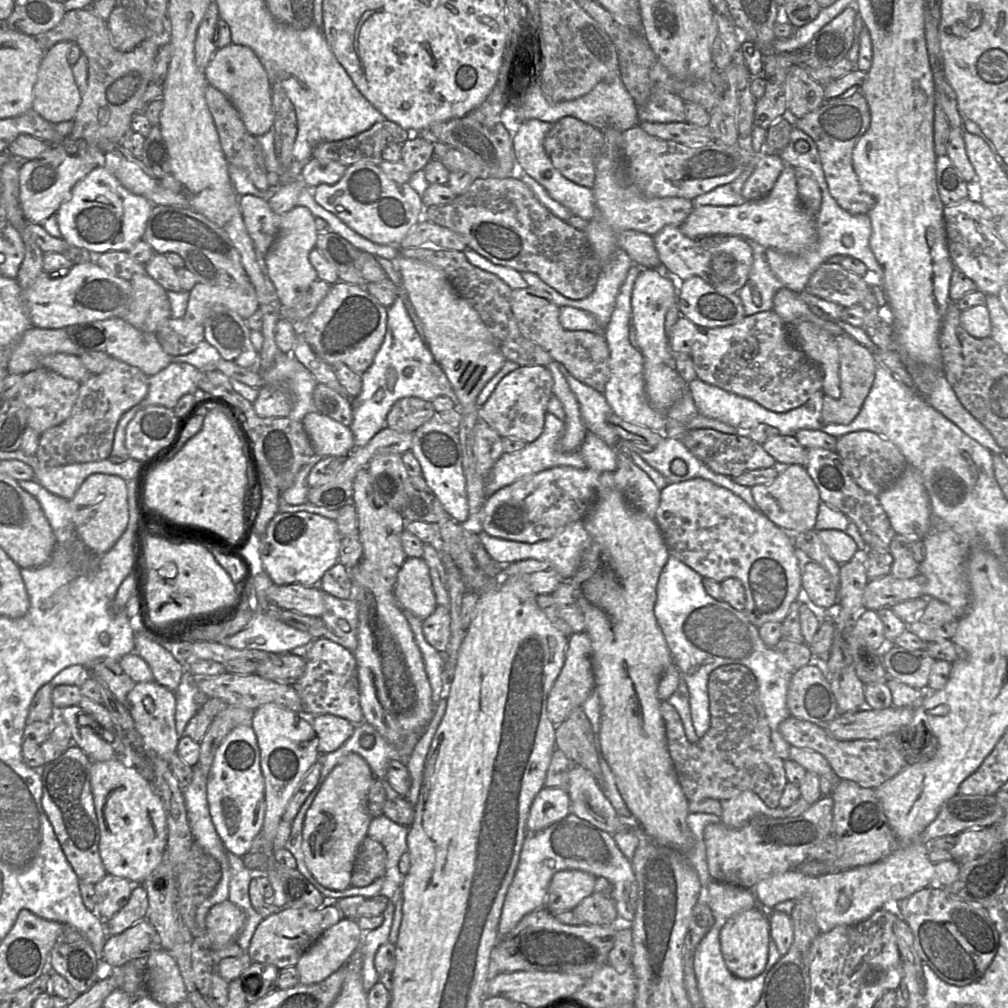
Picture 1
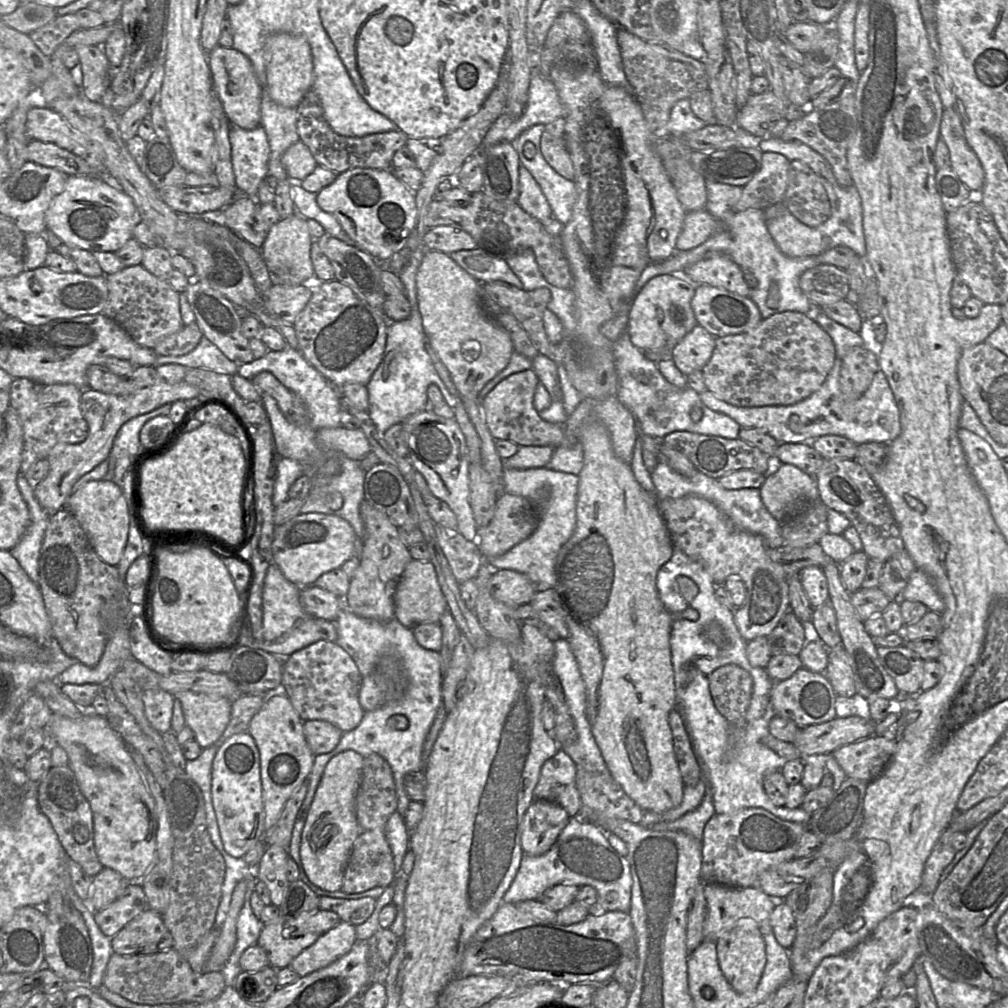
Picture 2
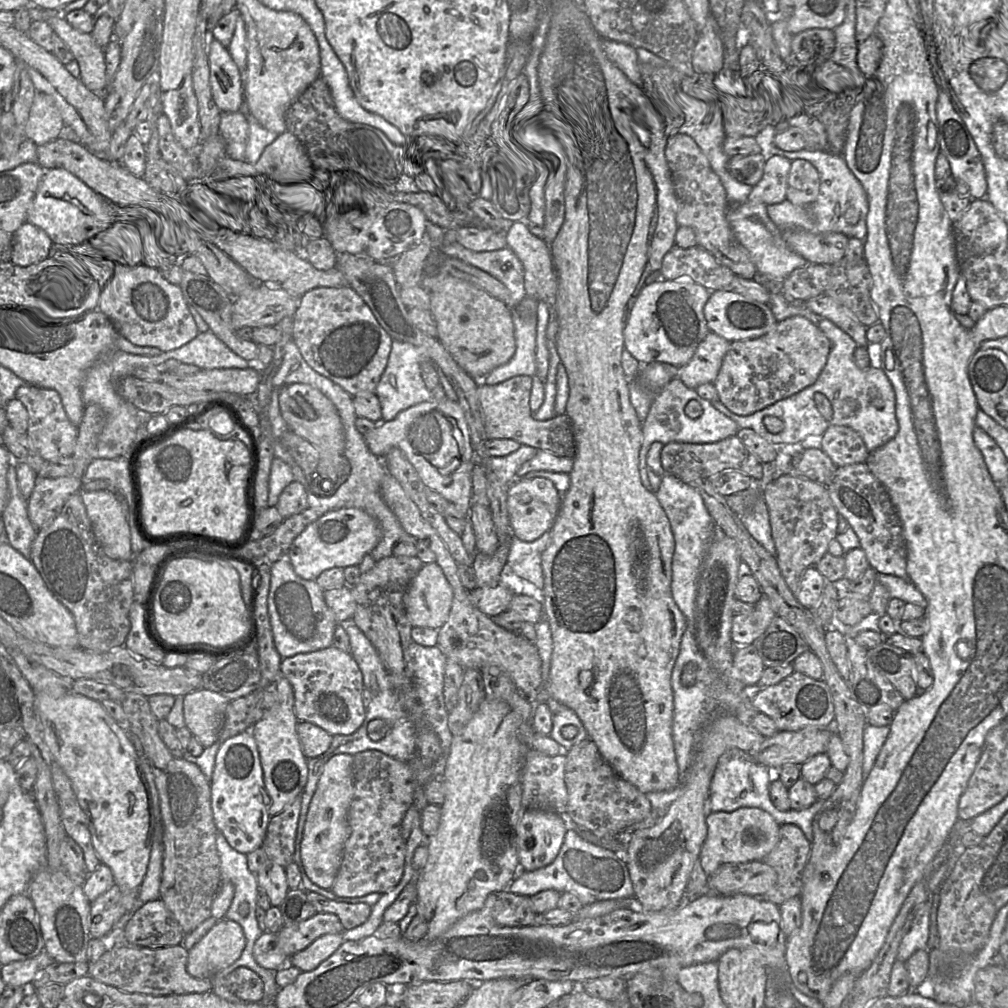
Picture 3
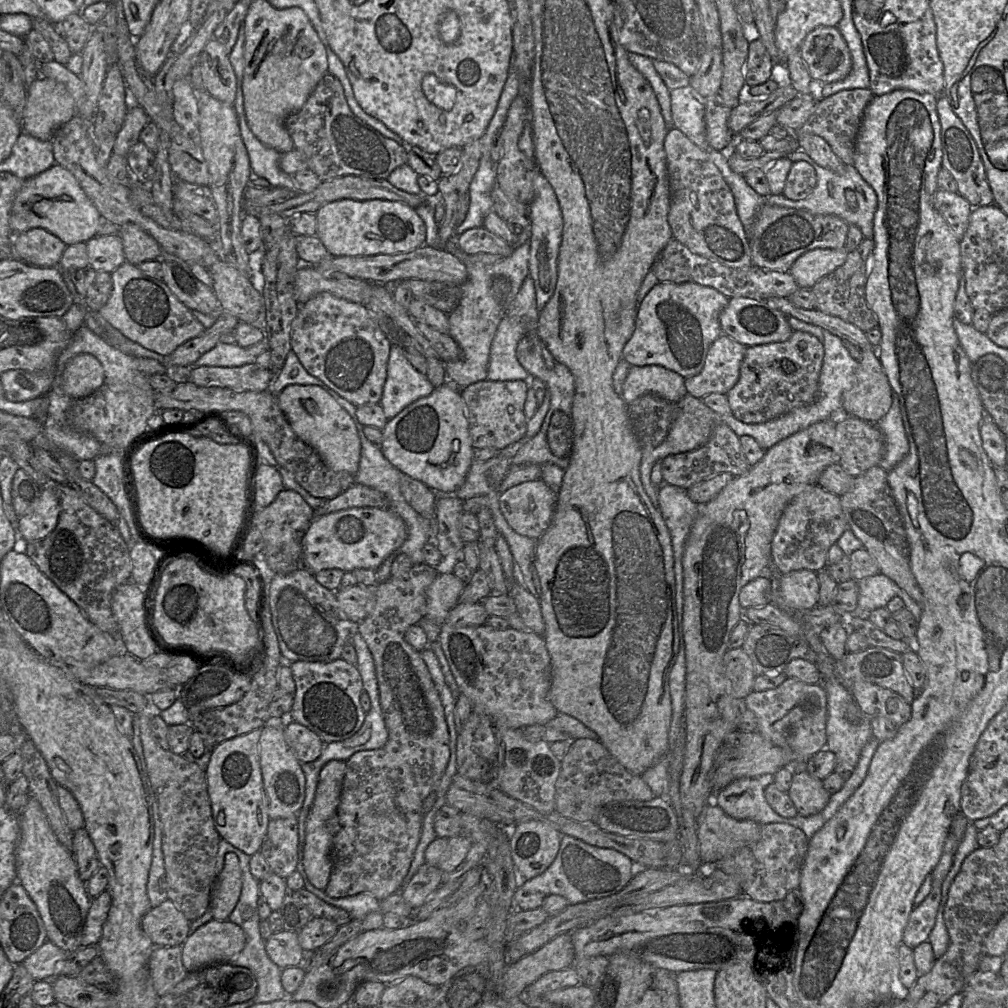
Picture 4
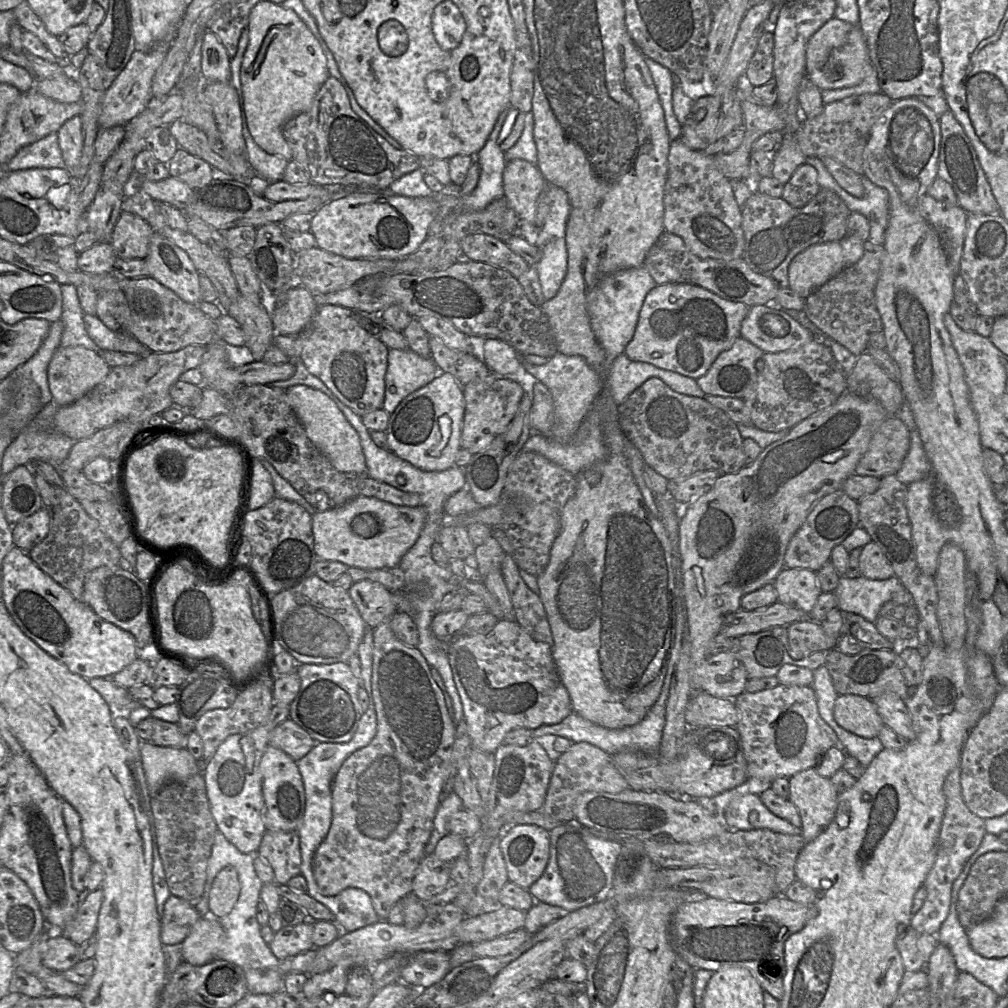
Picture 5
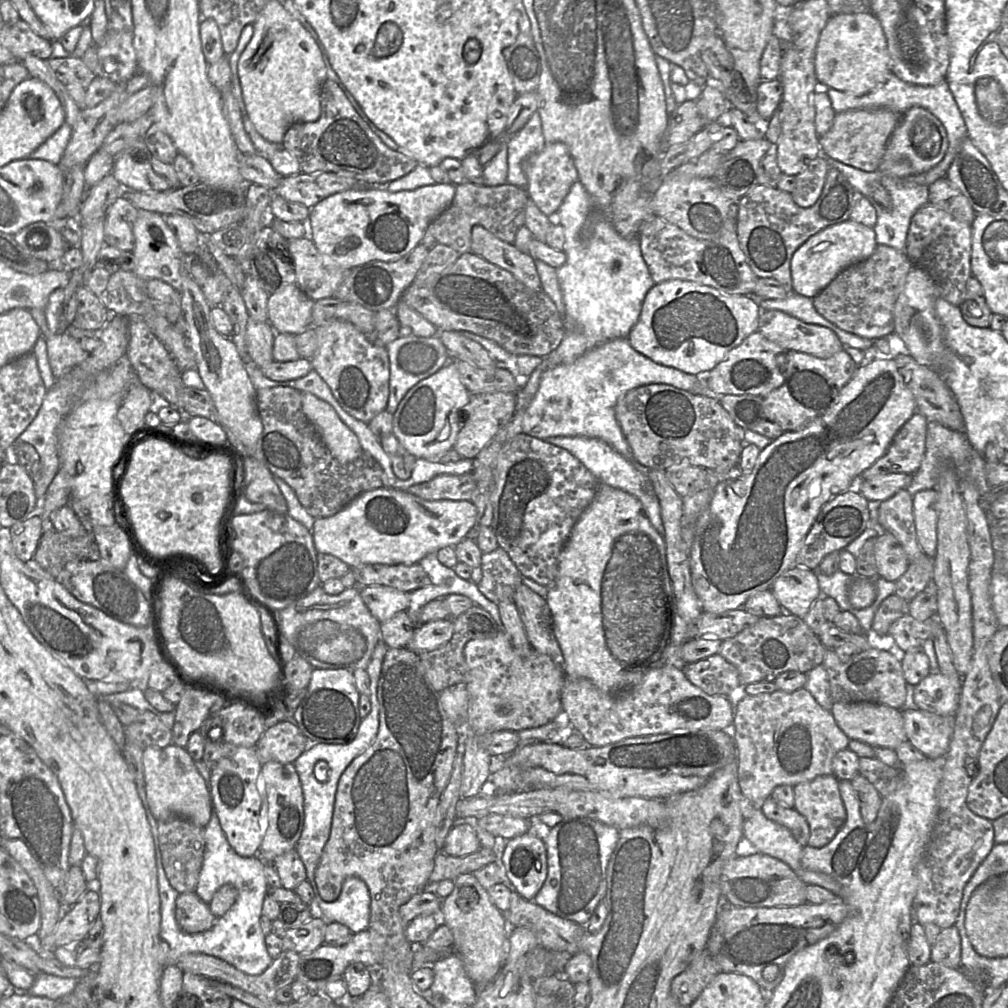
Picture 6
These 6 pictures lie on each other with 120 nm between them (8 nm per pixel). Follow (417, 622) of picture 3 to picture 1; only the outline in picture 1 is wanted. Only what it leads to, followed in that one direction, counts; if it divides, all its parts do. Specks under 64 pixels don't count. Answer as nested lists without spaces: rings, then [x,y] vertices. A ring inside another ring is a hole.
[[[407,558],[401,566],[394,586],[396,601],[404,611],[410,611],[421,620],[436,609],[429,567],[423,558]]]

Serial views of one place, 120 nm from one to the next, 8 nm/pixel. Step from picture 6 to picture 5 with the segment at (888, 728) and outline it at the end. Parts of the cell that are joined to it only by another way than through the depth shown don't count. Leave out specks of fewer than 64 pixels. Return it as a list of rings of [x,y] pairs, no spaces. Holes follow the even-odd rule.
[[[854,694],[837,697],[834,718],[842,728],[865,738],[878,737],[885,725],[874,701]]]

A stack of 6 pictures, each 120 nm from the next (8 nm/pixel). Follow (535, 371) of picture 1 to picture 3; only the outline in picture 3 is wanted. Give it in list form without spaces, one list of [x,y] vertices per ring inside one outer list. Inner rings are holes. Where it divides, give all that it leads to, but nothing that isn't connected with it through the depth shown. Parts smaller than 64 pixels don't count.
[[[522,375],[496,385],[487,385],[483,382],[478,384],[478,397],[485,417],[486,438],[512,439],[537,450],[574,458],[576,443],[571,419],[564,413],[546,421],[536,420],[530,409],[532,383],[532,377]]]

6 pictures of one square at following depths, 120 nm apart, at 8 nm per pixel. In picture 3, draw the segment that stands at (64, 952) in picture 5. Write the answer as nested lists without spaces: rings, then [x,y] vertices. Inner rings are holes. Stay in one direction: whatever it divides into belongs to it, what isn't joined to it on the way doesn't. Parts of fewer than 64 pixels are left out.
[[[43,949],[36,957],[12,962],[2,966],[1,977],[6,986],[25,987],[34,980],[35,975],[55,962]]]

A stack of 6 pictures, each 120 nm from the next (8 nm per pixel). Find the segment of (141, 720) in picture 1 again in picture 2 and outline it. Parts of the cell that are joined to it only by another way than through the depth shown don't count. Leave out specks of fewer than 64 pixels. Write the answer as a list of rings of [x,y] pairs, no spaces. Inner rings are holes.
[[[161,689],[144,690],[142,694],[145,716],[160,734],[171,730],[174,696]]]

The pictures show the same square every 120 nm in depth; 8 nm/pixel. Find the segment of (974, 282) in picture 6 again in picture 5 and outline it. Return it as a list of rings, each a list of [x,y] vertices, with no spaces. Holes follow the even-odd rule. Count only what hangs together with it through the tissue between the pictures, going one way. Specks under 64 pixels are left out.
[[[960,275],[955,277],[954,295],[949,312],[962,329],[975,331],[980,315]]]

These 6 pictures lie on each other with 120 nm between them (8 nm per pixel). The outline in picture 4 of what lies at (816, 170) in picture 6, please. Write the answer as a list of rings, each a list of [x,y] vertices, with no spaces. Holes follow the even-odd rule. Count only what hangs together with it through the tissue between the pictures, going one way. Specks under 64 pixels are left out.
[[[804,161],[793,162],[786,178],[782,195],[799,201],[808,198],[817,185],[814,168]]]

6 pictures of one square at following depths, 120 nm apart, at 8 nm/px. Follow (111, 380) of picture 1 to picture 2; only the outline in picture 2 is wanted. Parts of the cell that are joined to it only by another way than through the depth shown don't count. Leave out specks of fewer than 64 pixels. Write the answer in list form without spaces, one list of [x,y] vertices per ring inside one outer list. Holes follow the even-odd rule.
[[[154,366],[136,367],[129,379],[135,383],[135,391],[128,396],[106,394],[92,388],[81,390],[80,409],[88,425],[87,437],[76,444],[59,443],[53,447],[46,457],[50,465],[48,474],[40,482],[33,483],[36,499],[50,515],[66,506],[74,484],[84,474],[108,458],[114,439],[125,422],[164,404],[172,404],[178,400],[191,403],[202,398],[199,388],[188,384],[186,381],[170,384],[159,376]]]

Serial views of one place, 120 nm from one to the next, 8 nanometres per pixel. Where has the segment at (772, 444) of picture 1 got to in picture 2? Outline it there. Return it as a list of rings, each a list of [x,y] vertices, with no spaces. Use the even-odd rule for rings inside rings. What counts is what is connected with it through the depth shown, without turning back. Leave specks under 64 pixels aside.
[[[779,443],[775,456],[782,463],[794,465],[813,477],[816,476],[824,460],[810,443]]]

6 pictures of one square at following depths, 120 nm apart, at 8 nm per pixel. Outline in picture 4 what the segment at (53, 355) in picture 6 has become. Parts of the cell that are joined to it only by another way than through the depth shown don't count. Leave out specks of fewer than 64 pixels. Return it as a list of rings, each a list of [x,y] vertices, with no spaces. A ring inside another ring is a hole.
[[[88,353],[78,354],[65,363],[60,387],[66,395],[79,399],[100,389],[104,378],[103,366],[96,357]]]

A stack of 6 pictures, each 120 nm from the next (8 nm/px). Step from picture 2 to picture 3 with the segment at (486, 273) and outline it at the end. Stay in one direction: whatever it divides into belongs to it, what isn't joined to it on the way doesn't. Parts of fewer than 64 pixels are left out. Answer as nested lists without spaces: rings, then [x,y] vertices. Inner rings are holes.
[[[455,242],[441,247],[440,252],[476,267],[503,283],[510,291],[512,306],[525,298],[524,268],[510,248],[474,252]]]

